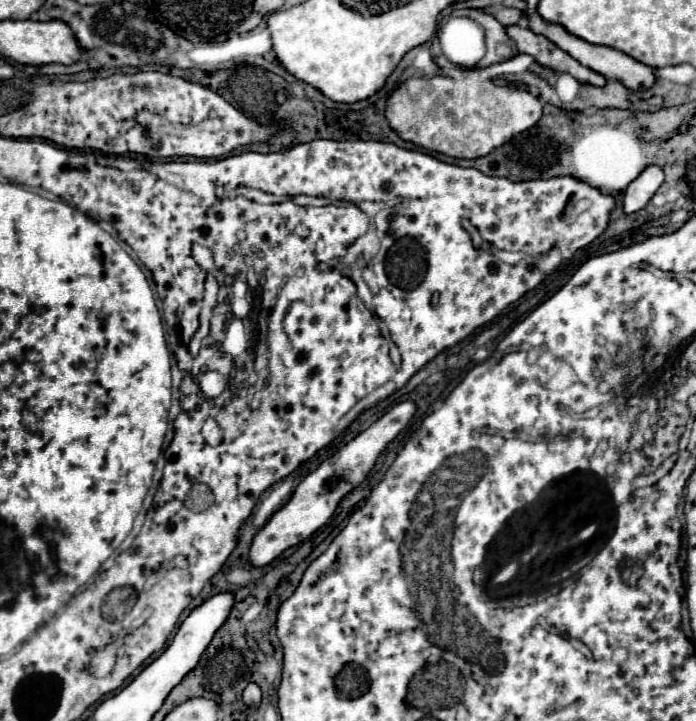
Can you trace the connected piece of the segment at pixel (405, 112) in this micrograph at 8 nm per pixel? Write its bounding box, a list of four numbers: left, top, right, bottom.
[386,69,542,159]

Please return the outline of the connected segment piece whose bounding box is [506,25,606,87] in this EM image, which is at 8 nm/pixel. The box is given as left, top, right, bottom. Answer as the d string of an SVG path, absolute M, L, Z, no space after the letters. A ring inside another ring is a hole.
M520 25L506 27L506 33L516 43L518 53L526 53L526 55L534 57L536 63L540 63L542 67L548 67L552 71L570 73L580 83L588 83L588 85L594 85L594 87L606 85L604 75L600 75L600 73L592 71L590 67L584 67L582 63L578 63L574 57L570 57L566 51L562 51L558 45L554 45L544 35L538 35L532 29L524 29Z

